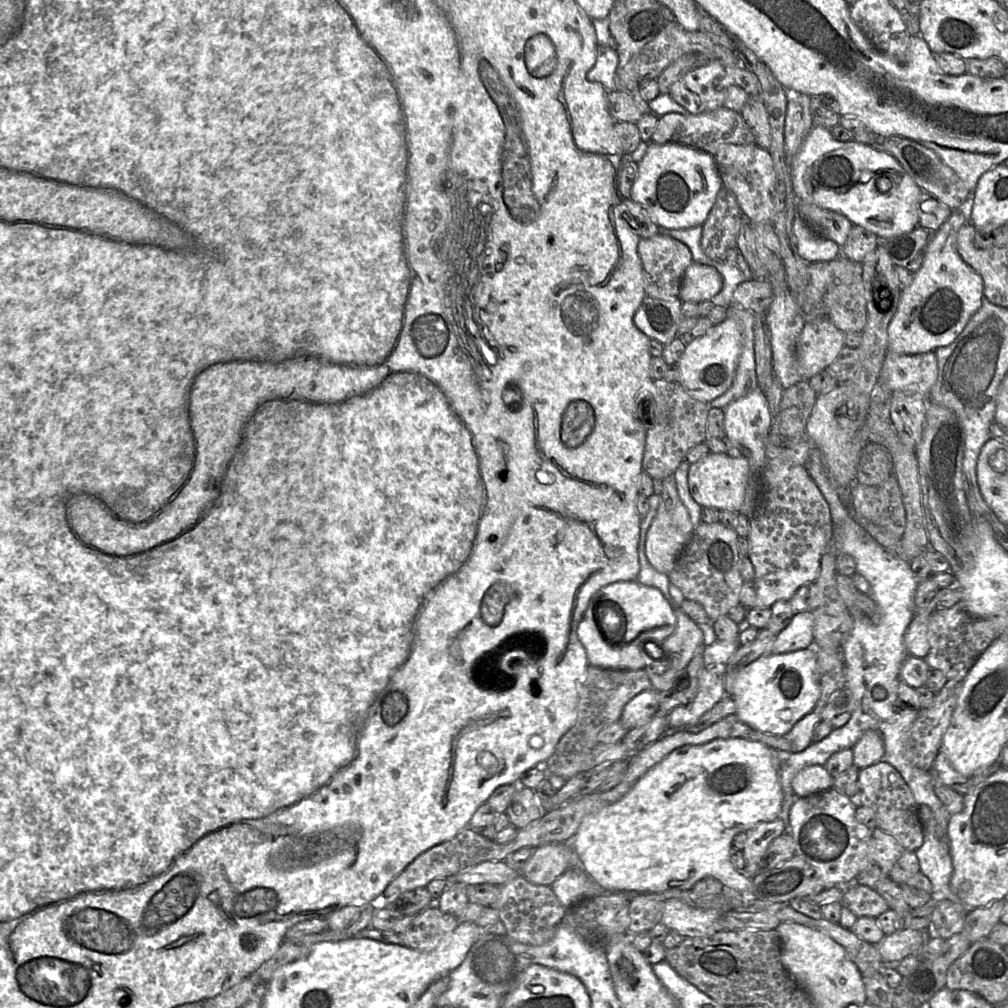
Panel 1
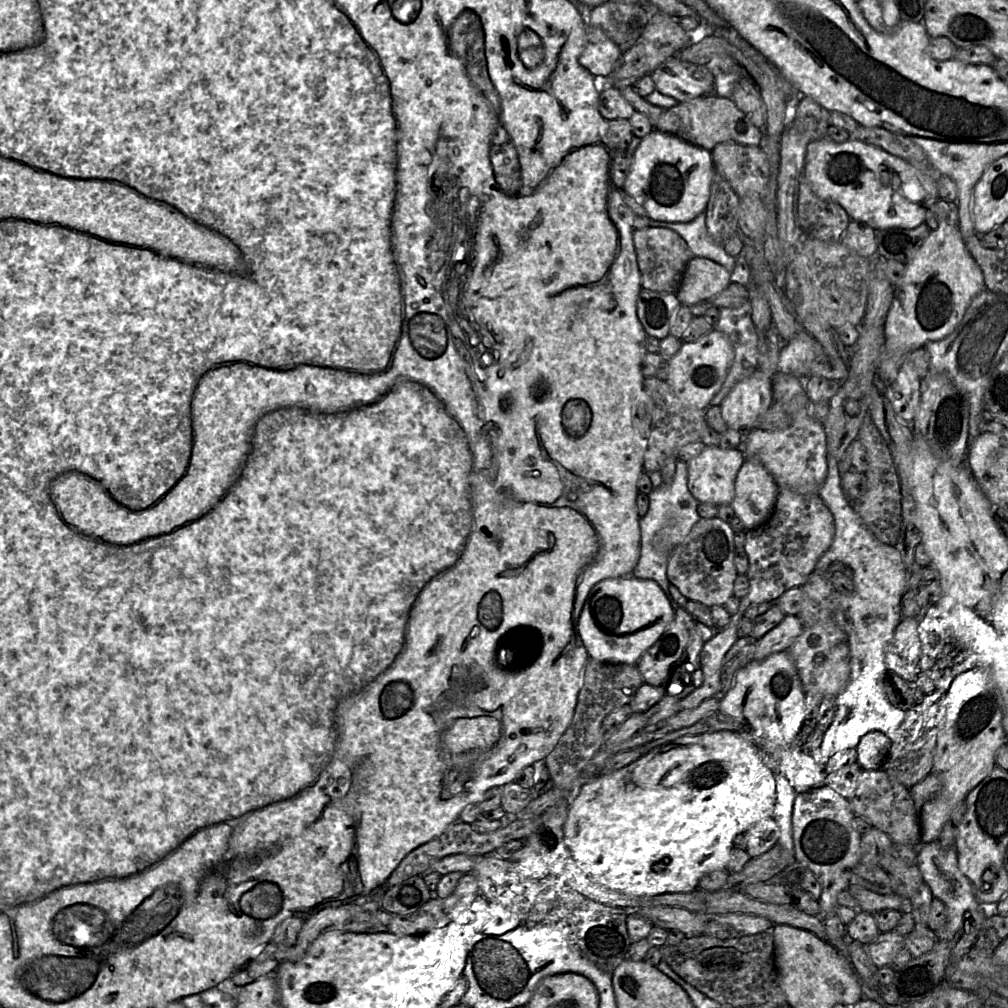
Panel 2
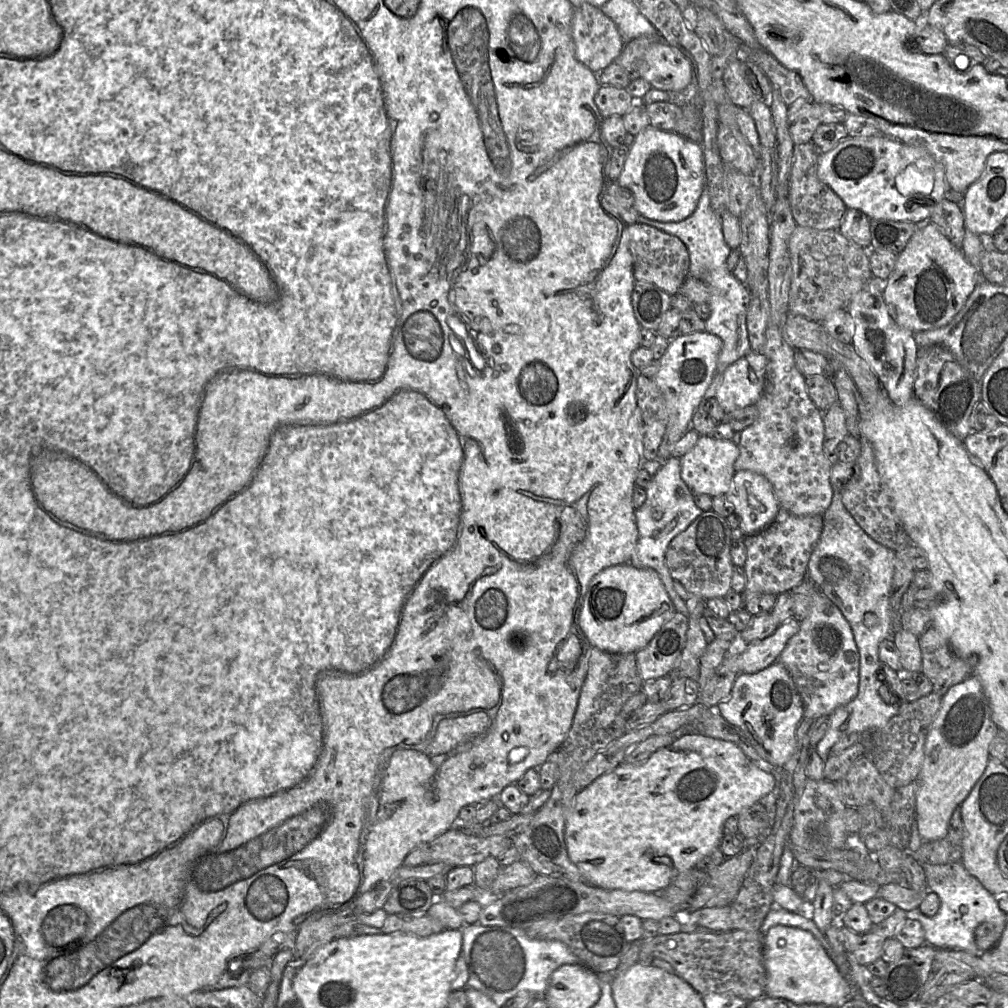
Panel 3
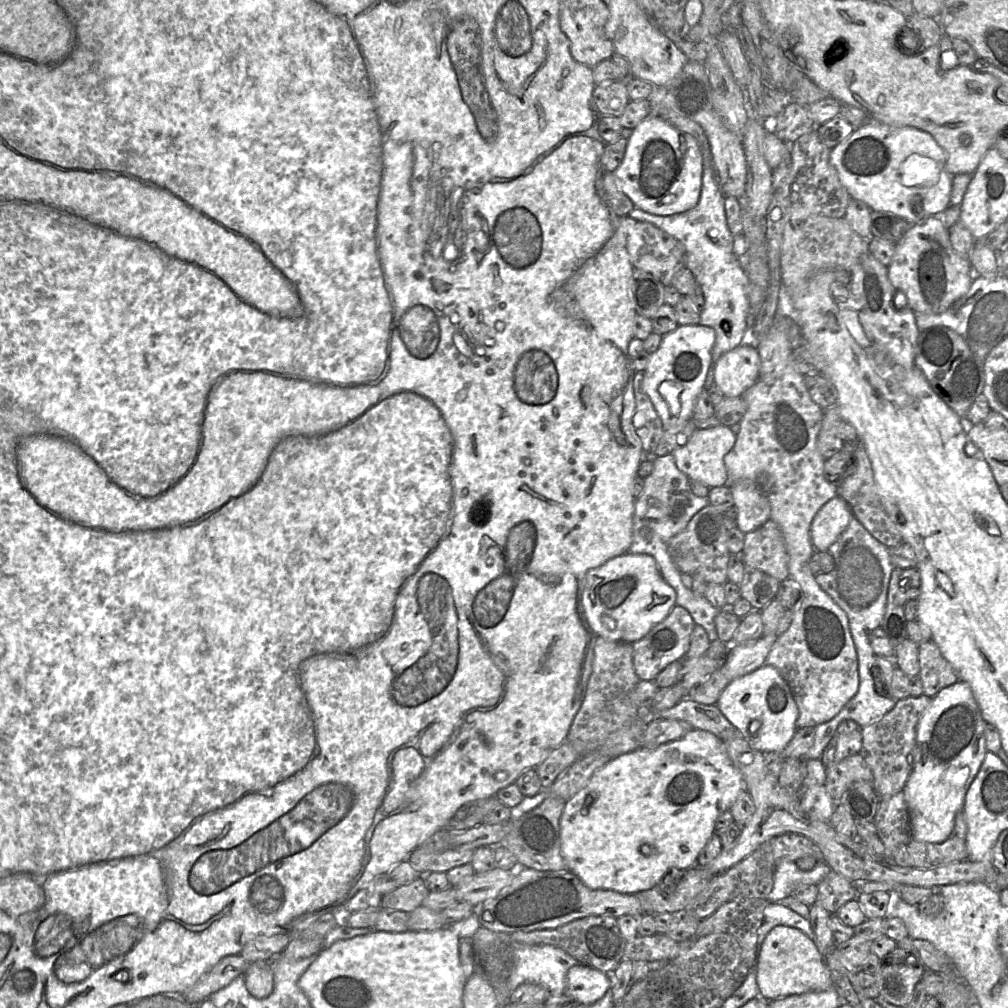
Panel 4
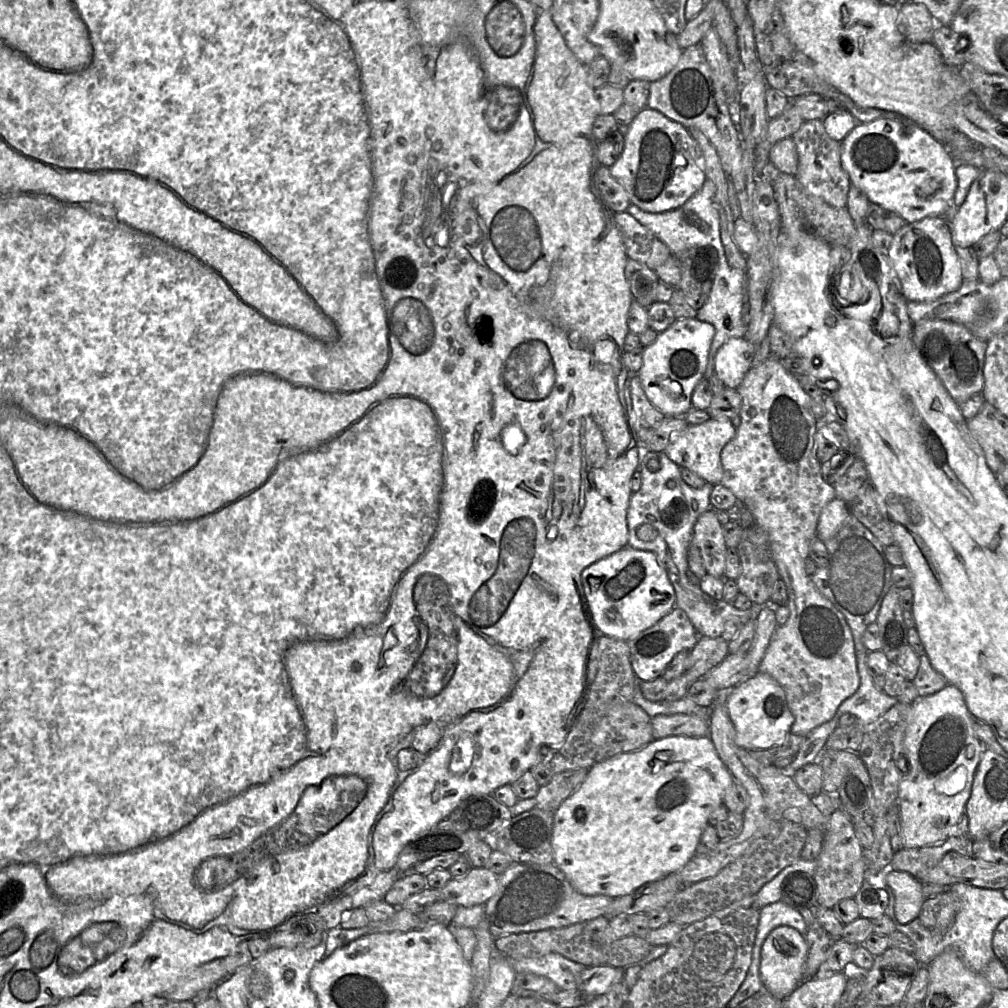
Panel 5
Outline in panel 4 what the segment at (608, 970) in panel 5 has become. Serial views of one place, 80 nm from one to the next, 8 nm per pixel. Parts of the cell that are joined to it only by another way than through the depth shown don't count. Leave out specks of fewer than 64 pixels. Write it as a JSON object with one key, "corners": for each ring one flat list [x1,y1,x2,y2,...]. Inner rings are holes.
{"corners":[[578,963,571,967,566,975,565,995,573,997,581,1005,591,1005,602,998,611,989,611,979,605,972]]}

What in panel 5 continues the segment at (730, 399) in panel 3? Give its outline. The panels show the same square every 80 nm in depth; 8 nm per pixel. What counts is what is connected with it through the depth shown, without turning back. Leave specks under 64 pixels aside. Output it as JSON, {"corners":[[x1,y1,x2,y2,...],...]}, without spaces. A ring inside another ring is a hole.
{"corners":[[742,338,728,339,716,352,715,373,724,386,736,389,752,367,756,347]]}

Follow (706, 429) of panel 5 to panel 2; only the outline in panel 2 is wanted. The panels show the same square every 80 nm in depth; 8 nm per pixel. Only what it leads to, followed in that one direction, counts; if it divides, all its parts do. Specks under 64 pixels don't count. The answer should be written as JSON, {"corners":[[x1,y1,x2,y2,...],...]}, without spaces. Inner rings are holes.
{"corners":[[706,446,698,456,687,462,687,483,690,493,700,503,730,505,735,495,736,476,745,460,739,448,723,449,720,446]]}

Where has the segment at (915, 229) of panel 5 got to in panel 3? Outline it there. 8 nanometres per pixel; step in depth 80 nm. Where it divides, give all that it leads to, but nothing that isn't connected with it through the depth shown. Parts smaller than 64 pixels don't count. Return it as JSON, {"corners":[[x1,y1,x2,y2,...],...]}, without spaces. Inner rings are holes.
{"corners":[[927,221,897,255,895,267,886,280,884,298,891,317,900,327,913,333,934,330,954,318,981,280,979,269,968,262,962,249,953,245,938,226]]}

